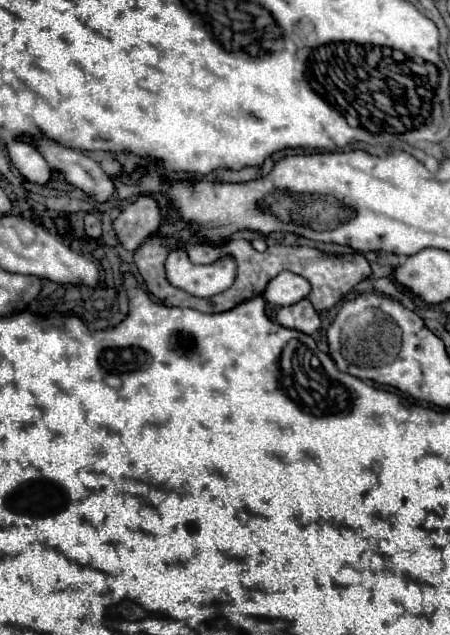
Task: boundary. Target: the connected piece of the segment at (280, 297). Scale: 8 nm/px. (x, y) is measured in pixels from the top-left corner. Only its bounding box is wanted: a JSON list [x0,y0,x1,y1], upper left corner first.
[265,271,309,305]

